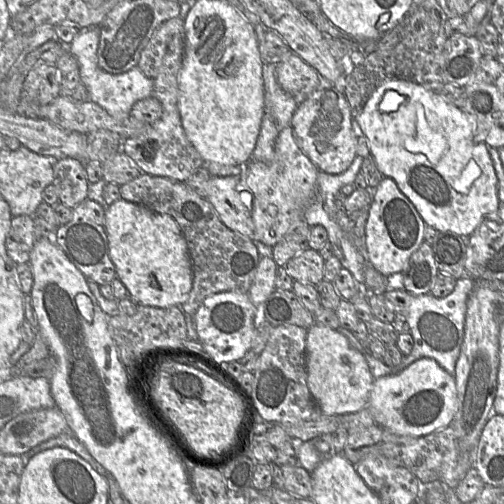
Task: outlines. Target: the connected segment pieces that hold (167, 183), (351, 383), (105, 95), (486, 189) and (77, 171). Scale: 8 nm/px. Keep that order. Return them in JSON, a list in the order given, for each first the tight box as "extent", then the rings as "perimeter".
[{"extent":[120,173,261,322],"perimeter":[[[141,173],[120,186],[120,198],[141,204],[157,213],[168,214],[179,225],[192,262],[192,289],[181,305],[184,314],[190,315],[191,322],[195,320],[196,312],[206,297],[226,291],[248,293],[261,258],[255,240],[228,228],[213,205],[185,182]]]},{"extent":[305,323,374,416],"perimeter":[[[314,323],[307,331],[305,349],[306,377],[309,391],[319,408],[328,416],[357,412],[368,405],[374,378],[363,354],[353,348],[348,339],[339,331]]]},{"extent":[64,28,154,119],"perimeter":[[[82,28],[72,42],[64,46],[77,60],[80,82],[86,87],[88,99],[105,109],[115,119],[125,119],[131,115],[133,105],[144,98],[154,95],[153,80],[147,77],[138,66],[122,74],[110,74],[98,65],[97,49],[101,29]]]},{"extent":[354,80,501,237],"perimeter":[[[388,80],[375,89],[364,105],[361,114],[354,120],[354,129],[359,134],[364,135],[369,142],[370,155],[374,158],[379,171],[384,177],[392,178],[399,190],[414,205],[419,215],[426,225],[431,226],[439,232],[453,232],[463,237],[469,237],[485,216],[495,213],[501,205],[498,196],[498,183],[492,160],[488,151],[488,146],[483,142],[474,142],[471,123],[467,115],[456,105],[447,102],[443,97],[426,90],[408,80]]]},{"extent":[53,158,89,209],"perimeter":[[[61,158],[53,163],[53,181],[59,201],[74,209],[87,198],[89,181],[85,162],[75,158]]]}]

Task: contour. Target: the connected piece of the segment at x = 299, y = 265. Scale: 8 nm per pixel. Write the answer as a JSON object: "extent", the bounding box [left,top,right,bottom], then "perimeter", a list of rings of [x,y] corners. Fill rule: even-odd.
{"extent":[284,247,324,286],"perimeter":[[[309,247],[290,259],[284,267],[293,280],[317,286],[324,279],[324,263],[319,251]]]}

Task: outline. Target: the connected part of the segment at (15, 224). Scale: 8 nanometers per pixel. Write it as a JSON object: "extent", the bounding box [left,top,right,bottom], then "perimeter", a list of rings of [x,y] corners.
{"extent":[5,215,47,263],"perimeter":[[[31,215],[12,217],[11,225],[5,238],[5,248],[9,258],[15,263],[29,261],[30,251],[36,240],[47,232],[39,230]]]}

